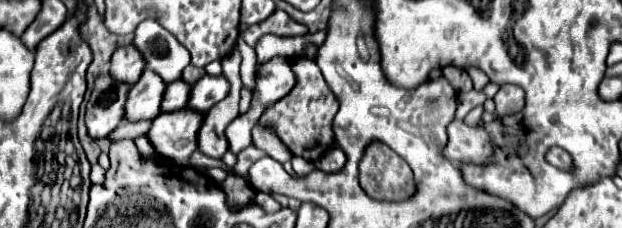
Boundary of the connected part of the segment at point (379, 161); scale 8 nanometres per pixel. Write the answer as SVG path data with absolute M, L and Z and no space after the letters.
M371 142L359 162L361 188L375 200L403 200L413 194L413 172L389 146Z

